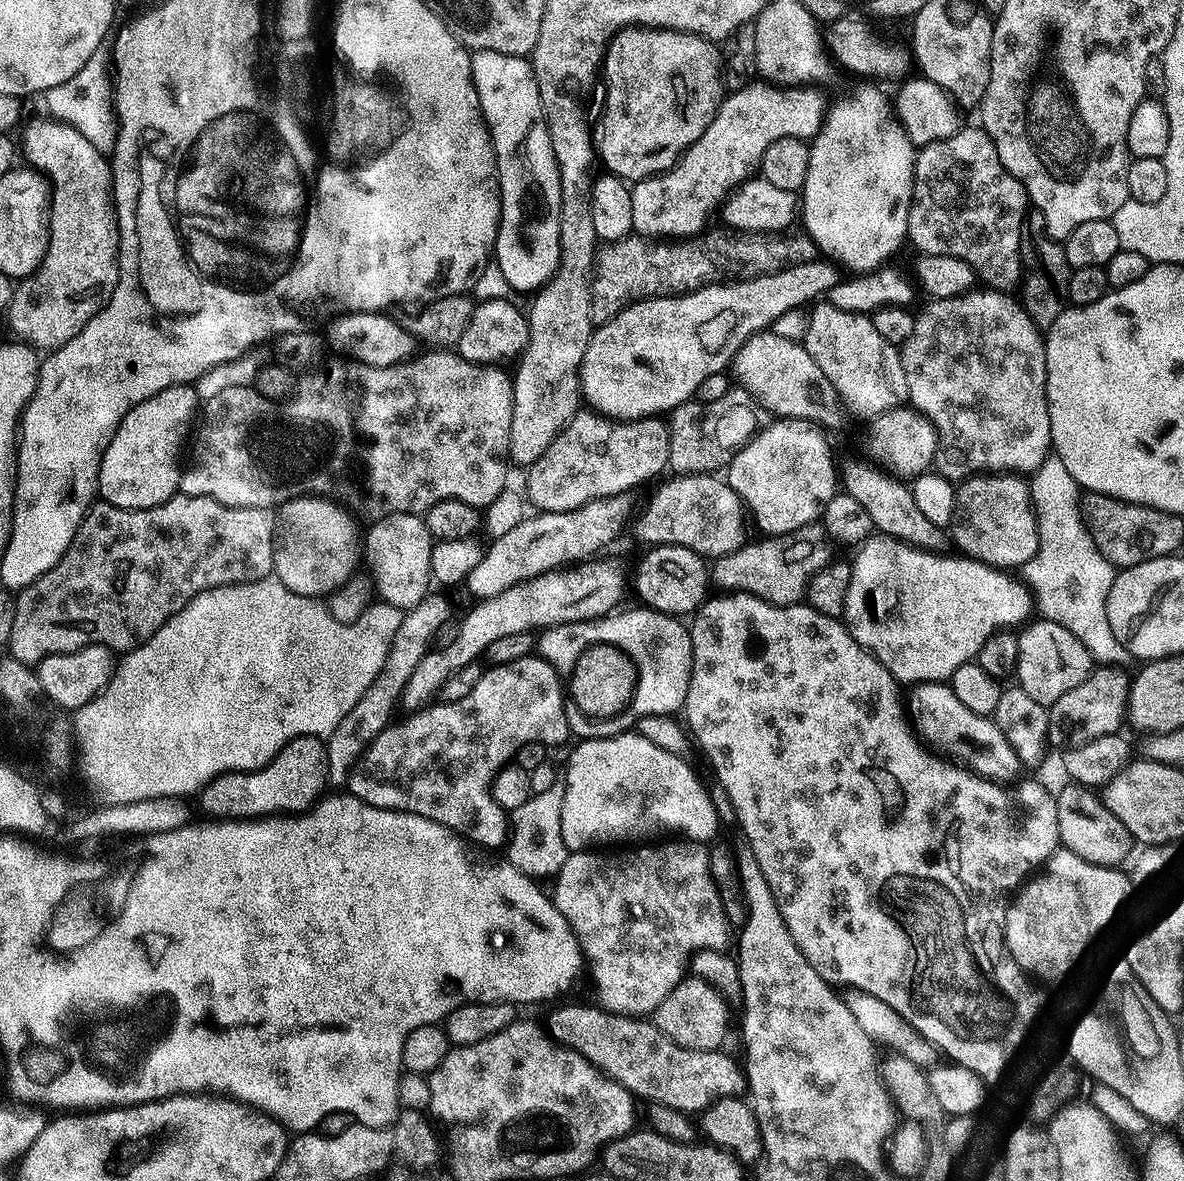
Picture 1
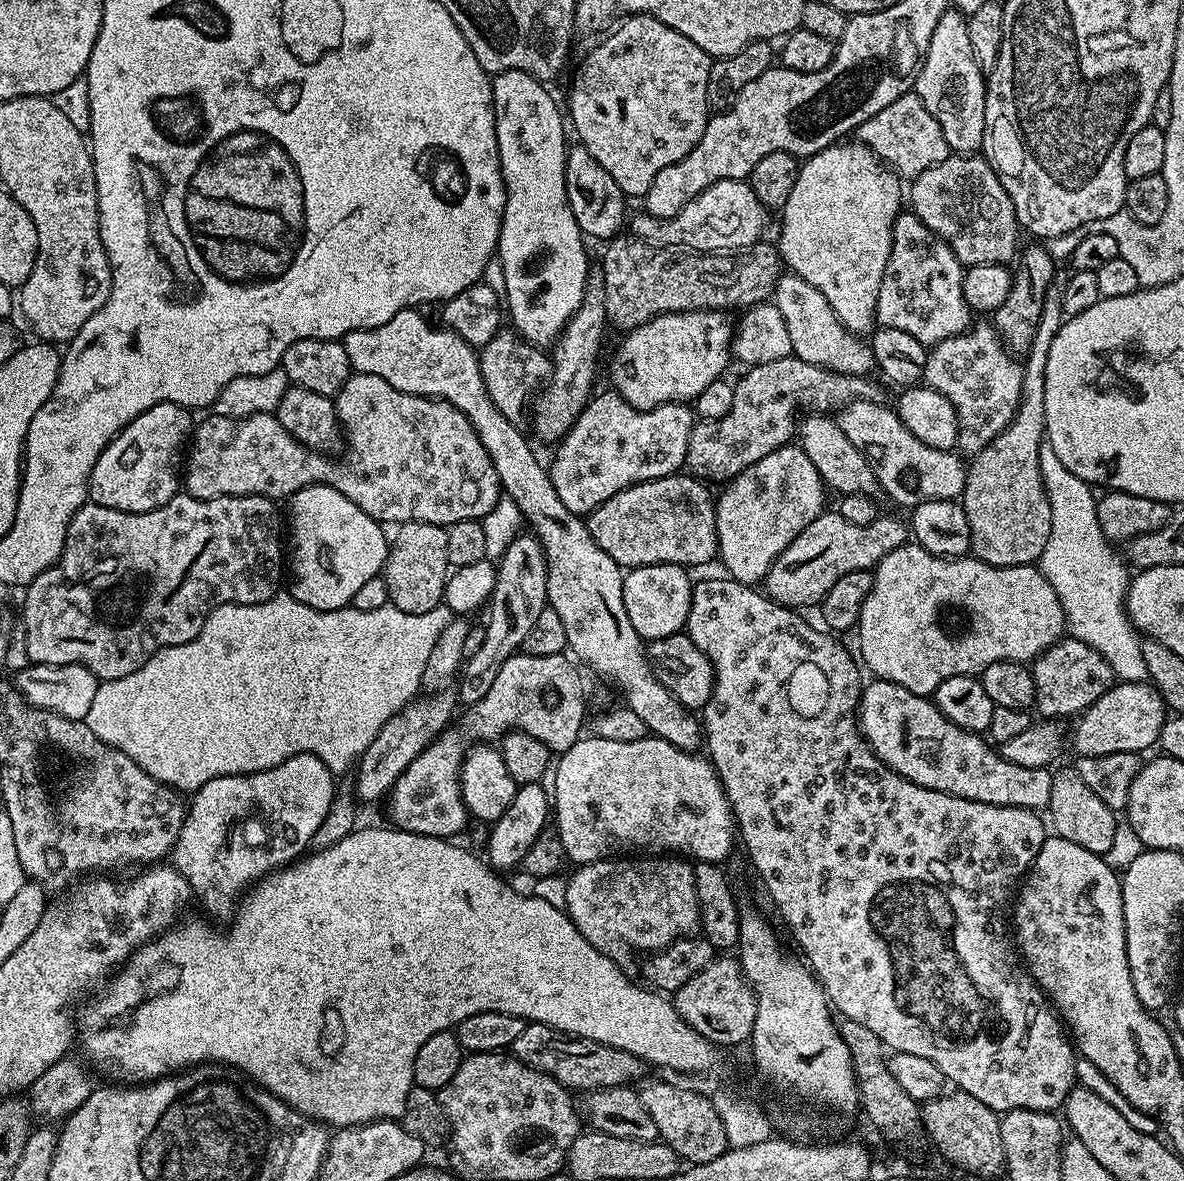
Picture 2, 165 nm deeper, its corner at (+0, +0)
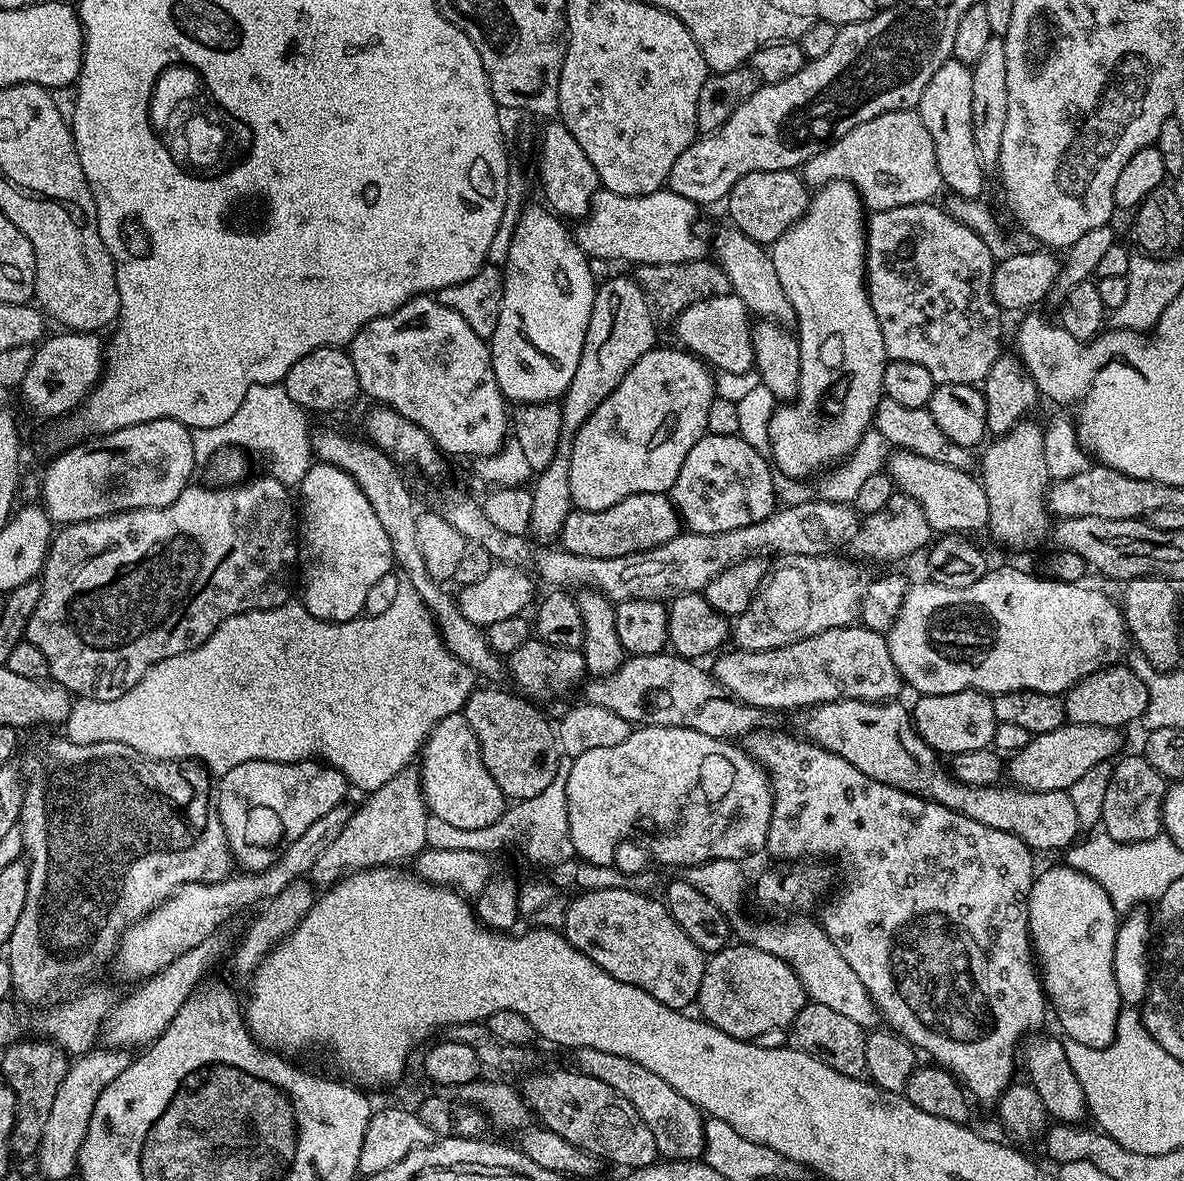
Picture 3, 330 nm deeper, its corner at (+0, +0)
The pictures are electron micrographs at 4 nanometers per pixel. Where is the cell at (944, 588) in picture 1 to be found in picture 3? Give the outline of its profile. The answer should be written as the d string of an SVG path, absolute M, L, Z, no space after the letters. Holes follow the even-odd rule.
M993 567L981 580L965 588L951 588L939 582L933 582L933 584L913 583L902 602L899 614L896 615L896 621L886 633L890 656L894 658L894 666L900 674L901 681L907 687L909 684L920 696L958 694L971 688L976 689L977 692L987 692L989 694L1013 692L1014 690L1034 690L1042 694L1060 696L1067 693L1068 689L1073 688L1082 678L1086 678L1102 668L1121 663L1130 648L1130 633L1128 624L1124 621L1121 605L1117 601L1115 604L1106 593L1099 592L1096 588L1087 588L1084 582L1072 583L1070 581L1045 578L1043 575L1040 576L1031 576L1030 573L1023 572L1020 568Z

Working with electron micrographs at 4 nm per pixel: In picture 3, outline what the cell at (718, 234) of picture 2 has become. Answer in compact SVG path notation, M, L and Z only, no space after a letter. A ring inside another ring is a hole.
M601 190L594 194L588 215L575 225L576 244L593 261L629 260L632 266L684 264L705 255L703 242L692 233L696 212L698 205L671 190L645 196L619 196Z

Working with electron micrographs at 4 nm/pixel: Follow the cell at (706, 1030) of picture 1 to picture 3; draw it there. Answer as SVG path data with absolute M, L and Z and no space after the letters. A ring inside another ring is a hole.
M732 942L722 951L711 953L704 966L702 986L696 995L696 1004L698 1009L700 1008L699 1015L703 1019L726 1034L749 1042L759 1041L764 1038L760 1036L774 1031L775 1028L787 1029L809 1000L803 982L789 964L782 962L782 958L767 953L766 950L756 949L754 945L745 942Z

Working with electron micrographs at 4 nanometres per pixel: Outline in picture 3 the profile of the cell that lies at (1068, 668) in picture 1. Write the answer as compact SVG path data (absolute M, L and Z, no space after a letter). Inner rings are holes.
M1119 663L1079 680L1073 688L1068 689L1063 702L1065 717L1071 723L1125 726L1124 724L1132 724L1135 720L1137 723L1143 717L1148 709L1148 691L1142 678L1138 678L1131 667Z

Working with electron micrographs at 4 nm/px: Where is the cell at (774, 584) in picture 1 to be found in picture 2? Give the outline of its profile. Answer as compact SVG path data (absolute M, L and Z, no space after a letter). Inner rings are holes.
M825 510L820 513L802 534L778 554L778 558L770 566L770 570L762 581L763 591L768 599L775 604L782 604L785 608L805 610L811 606L819 605L824 595L845 574L867 572L875 569L890 550L898 550L909 543L910 528L896 516L877 515L870 526L854 526L854 522L846 522L839 511Z

